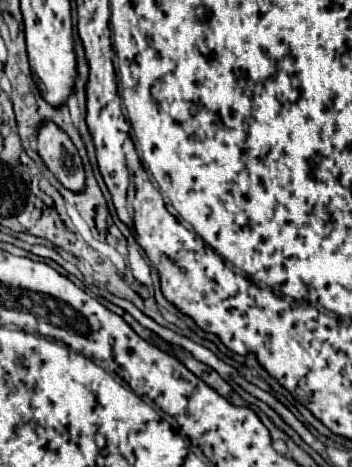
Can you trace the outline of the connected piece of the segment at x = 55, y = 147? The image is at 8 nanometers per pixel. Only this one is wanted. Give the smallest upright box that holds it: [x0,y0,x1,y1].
[38,126,86,192]

